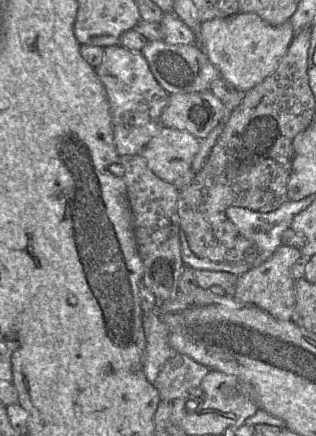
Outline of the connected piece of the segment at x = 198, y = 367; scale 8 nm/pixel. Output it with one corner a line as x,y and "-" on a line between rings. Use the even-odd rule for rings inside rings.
177,353
165,362
152,385
163,401
198,401
203,394
201,382
210,371
189,356

